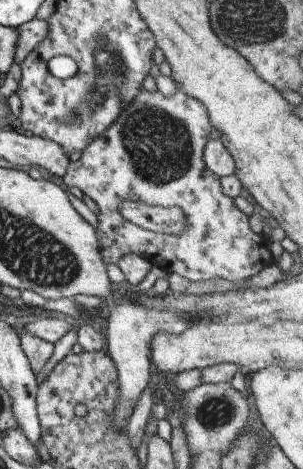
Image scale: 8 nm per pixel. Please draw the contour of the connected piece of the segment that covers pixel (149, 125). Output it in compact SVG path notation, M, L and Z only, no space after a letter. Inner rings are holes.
M141 88L138 95L128 103L126 108L123 111L119 112L118 118L102 133L99 134L97 138L93 140L93 143L87 145L85 149L76 154L71 158L71 163L67 166L67 171L65 176L62 177L62 181L67 187L77 187L83 195L91 198L91 201L97 205L96 214L96 236L98 237L98 245L100 247L100 256L105 265L107 264L116 264L121 256L125 254L135 254L136 256L145 257L151 264L156 265L157 267L167 270L168 274L173 272L178 273L181 277L185 277L189 281L207 281L207 279L221 278L226 279L227 281L241 283L244 279L249 279L251 276L259 273L261 269L267 267L273 263L272 256L269 252L269 241L266 236L263 234L255 234L248 224L248 217L243 214L237 207L233 204L233 201L230 197L223 195L223 192L220 188L219 180L215 174L212 174L209 171L202 160L202 151L204 150L204 145L209 139L209 119L205 115L205 109L191 97L185 97L179 89L174 91L173 95L170 97L165 97L158 93L157 90L153 92L147 92ZM124 201L130 202L141 202L148 206L161 206L168 208L171 206L180 207L185 214L186 220L188 221L187 232L179 234L178 236L172 236L169 234L160 234L155 233L135 224L129 223L120 213L118 208L120 204Z

